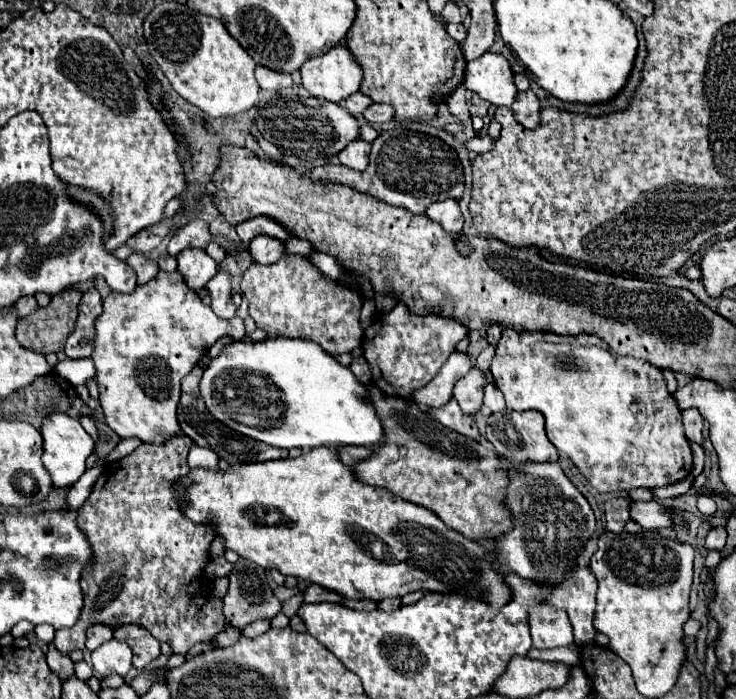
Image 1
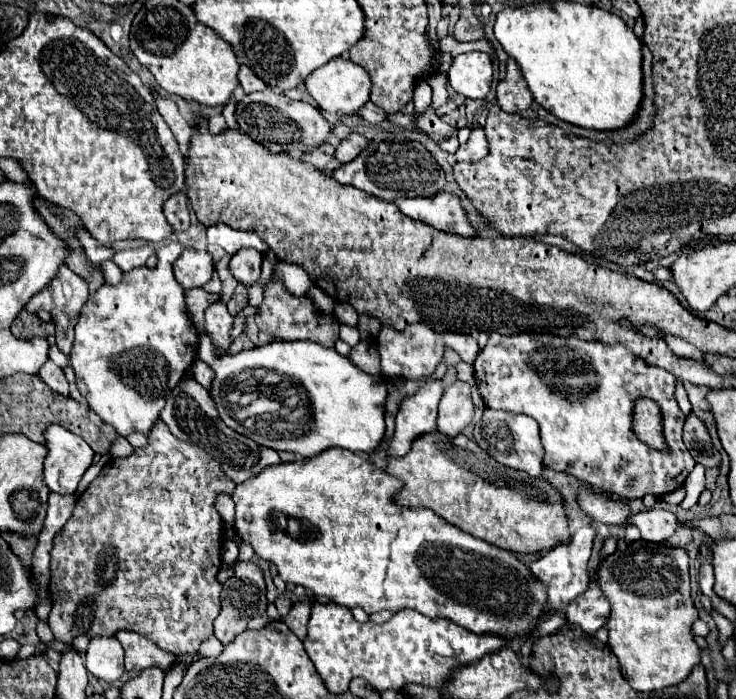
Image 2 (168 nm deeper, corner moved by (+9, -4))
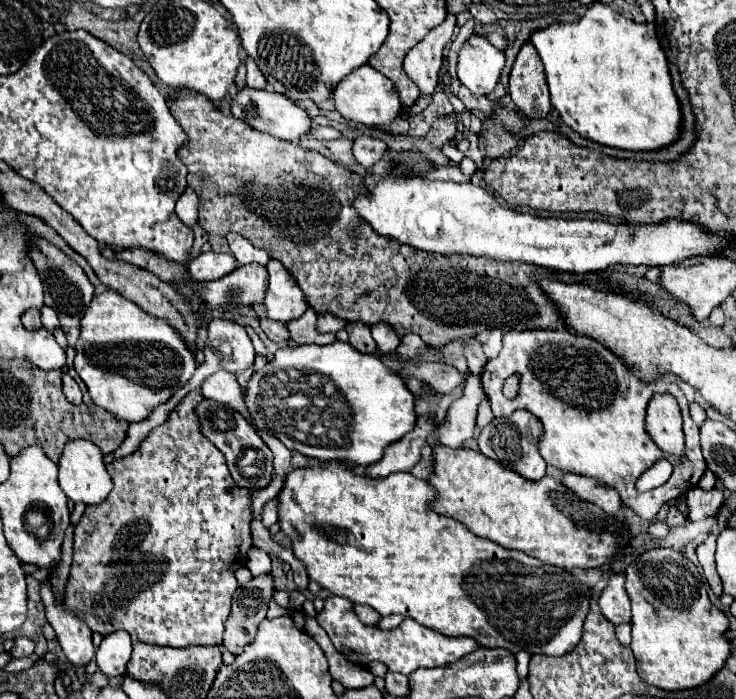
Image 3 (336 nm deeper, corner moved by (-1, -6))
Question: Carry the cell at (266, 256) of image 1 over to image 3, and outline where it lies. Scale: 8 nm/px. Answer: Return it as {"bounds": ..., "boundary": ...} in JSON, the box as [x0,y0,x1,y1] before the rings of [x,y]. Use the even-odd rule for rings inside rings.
{"bounds":[192,265,268,307],"boundary":[[[242,265],[236,267],[228,277],[212,283],[192,283],[194,291],[202,301],[222,307],[222,305],[252,305],[264,301],[264,291],[268,287],[268,271],[264,265]]]}

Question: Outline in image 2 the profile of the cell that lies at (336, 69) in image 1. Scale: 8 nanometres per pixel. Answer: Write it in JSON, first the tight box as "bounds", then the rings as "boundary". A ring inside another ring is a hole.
{"bounds":[306,57,372,115],"boundary":[[[336,57],[306,77],[306,89],[314,97],[314,101],[320,105],[320,109],[338,111],[342,115],[356,115],[358,109],[362,109],[362,105],[370,101],[372,81],[366,69],[362,69],[360,65],[352,63],[346,57]]]}

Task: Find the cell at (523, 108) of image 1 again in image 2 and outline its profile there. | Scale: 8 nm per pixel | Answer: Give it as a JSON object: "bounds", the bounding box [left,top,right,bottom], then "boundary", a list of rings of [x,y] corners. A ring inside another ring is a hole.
{"bounds":[496,57,534,113],"boundary":[[[512,57],[508,59],[506,77],[496,87],[496,99],[498,99],[498,105],[502,107],[502,111],[506,111],[506,113],[524,111],[534,101],[534,97],[526,85],[526,79],[522,77],[522,71],[518,71],[518,65]]]}

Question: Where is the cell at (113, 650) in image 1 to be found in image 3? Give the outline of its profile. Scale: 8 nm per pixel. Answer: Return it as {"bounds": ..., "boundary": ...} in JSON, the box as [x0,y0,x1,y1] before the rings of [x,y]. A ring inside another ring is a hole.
{"bounds":[96,631,132,677],"boundary":[[[114,631],[112,635],[106,635],[96,651],[96,663],[100,671],[108,677],[126,675],[126,665],[130,661],[132,653],[132,641],[126,631]]]}

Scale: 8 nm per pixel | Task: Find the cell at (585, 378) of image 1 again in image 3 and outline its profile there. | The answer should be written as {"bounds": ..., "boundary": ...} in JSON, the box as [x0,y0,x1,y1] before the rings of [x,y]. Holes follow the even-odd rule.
{"bounds":[482,329,706,519],"boundary":[[[560,329],[560,331],[508,331],[508,333],[504,333],[504,345],[502,345],[500,355],[496,359],[488,361],[484,371],[482,371],[482,387],[486,389],[484,393],[488,395],[494,417],[512,415],[512,411],[516,411],[516,409],[526,409],[542,421],[544,437],[540,439],[538,449],[548,465],[554,465],[564,473],[594,477],[610,487],[616,487],[620,491],[624,505],[634,509],[642,519],[654,519],[654,515],[658,513],[658,509],[664,503],[668,503],[670,499],[678,499],[684,493],[688,493],[692,487],[696,487],[700,477],[706,471],[706,463],[704,463],[704,457],[700,453],[698,425],[692,421],[692,417],[688,413],[688,401],[678,387],[678,377],[672,373],[662,373],[662,375],[658,375],[658,379],[648,383],[648,381],[640,379],[632,371],[632,367],[628,367],[620,357],[616,357],[616,353],[612,353],[606,345],[598,343],[596,339],[574,335],[568,329]],[[512,375],[520,377],[520,391],[514,399],[508,399],[502,389],[504,389],[506,379]],[[654,393],[670,393],[680,403],[684,425],[686,425],[686,457],[684,459],[662,453],[650,441],[650,437],[644,429],[644,411],[646,411],[648,399]],[[658,459],[668,459],[672,463],[672,467],[674,467],[672,477],[664,485],[660,485],[648,493],[638,493],[634,489],[636,479]]]}

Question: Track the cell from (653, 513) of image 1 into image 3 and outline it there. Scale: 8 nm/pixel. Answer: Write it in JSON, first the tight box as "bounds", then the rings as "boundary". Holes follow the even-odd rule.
{"bounds":[564,473,622,515],"boundary":[[[566,473],[564,475],[564,485],[568,489],[572,489],[580,499],[586,499],[586,501],[602,507],[608,515],[616,515],[622,509],[620,493],[614,487],[608,487],[608,485],[604,485],[604,483],[600,483],[592,477]]]}

